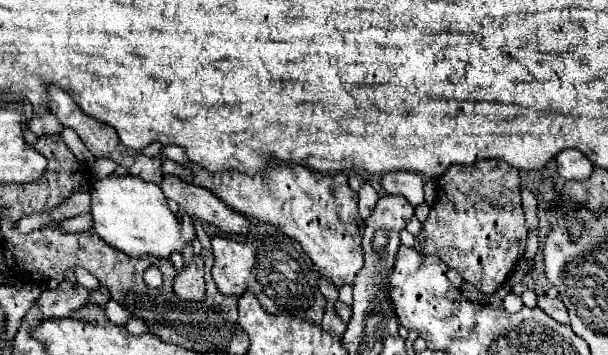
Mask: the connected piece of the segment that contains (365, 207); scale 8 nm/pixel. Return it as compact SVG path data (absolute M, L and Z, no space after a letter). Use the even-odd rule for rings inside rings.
M364 183L358 195L360 195L360 217L368 219L376 207L376 191L368 183Z

